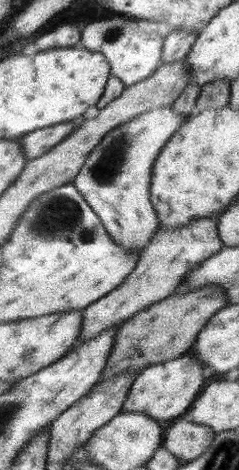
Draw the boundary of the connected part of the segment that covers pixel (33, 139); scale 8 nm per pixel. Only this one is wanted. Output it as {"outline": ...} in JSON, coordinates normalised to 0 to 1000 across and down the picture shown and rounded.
{"outline":[[[293,262],[234,264],[138,277],[117,285],[92,287],[75,296],[92,326],[113,340],[163,336],[205,323],[234,306],[247,306],[293,285],[314,272],[314,266]]]}

